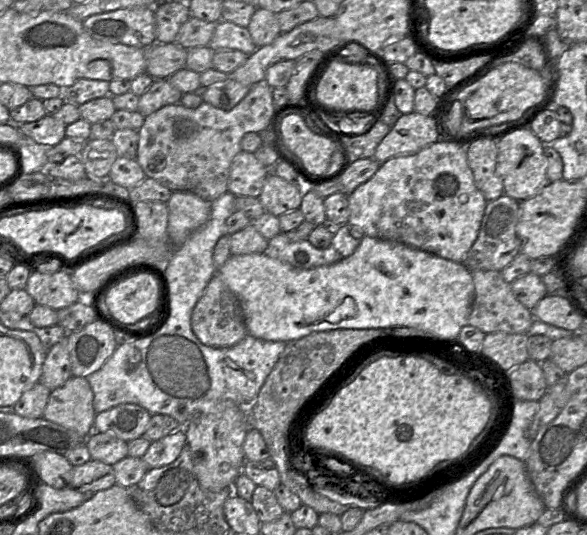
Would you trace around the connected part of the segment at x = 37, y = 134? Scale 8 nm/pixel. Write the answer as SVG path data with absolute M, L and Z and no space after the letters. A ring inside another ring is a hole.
M47 114L35 122L16 125L28 141L34 141L46 146L55 146L65 137L66 124Z

